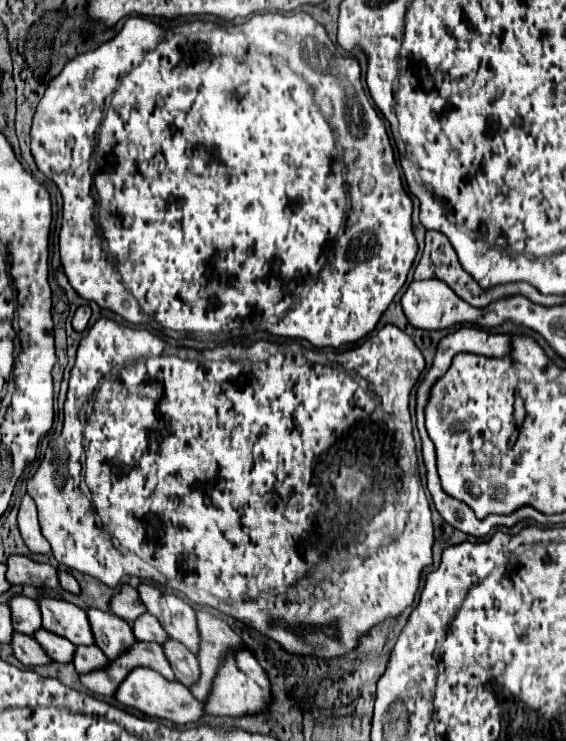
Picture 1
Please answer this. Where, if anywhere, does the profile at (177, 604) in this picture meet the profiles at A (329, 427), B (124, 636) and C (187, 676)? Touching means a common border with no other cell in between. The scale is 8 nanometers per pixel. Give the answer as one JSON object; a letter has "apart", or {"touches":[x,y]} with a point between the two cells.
{"A":{"touches":[177,592]},"B":"apart","C":{"touches":[183,644]}}

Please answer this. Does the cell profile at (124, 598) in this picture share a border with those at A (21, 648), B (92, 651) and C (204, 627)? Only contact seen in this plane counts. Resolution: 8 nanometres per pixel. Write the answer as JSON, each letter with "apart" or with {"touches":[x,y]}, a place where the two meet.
{"A":"apart","B":"apart","C":"apart"}

